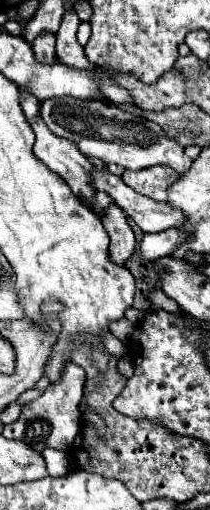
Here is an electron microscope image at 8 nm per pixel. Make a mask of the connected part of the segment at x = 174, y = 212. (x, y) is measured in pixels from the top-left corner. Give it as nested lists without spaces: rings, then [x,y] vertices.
[[[95,170],[93,180],[95,180],[95,188],[111,194],[115,204],[123,208],[145,234],[163,232],[167,228],[185,224],[187,220],[187,214],[181,212],[179,208],[167,202],[155,202],[143,194],[137,194],[119,176]]]

